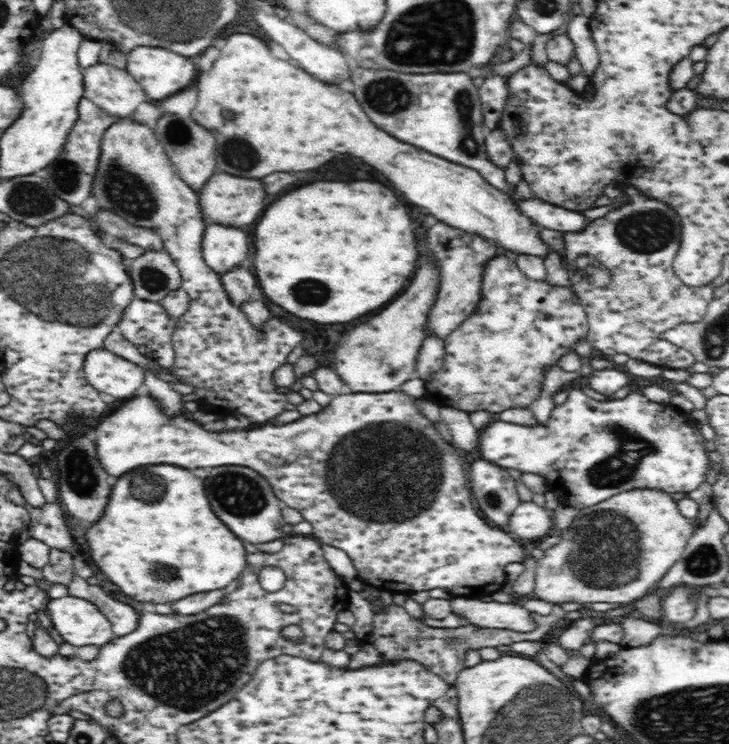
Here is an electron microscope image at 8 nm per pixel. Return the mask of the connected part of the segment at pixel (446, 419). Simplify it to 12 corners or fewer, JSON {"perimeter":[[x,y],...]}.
{"perimeter":[[450,407],[439,411],[456,448],[470,451],[480,431],[467,412]]}

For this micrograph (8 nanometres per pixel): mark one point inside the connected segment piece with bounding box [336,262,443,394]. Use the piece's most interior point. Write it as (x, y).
(379, 356)

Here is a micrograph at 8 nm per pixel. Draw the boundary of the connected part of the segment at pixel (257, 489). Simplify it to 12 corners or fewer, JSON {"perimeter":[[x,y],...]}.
{"perimeter":[[216,467],[212,510],[240,540],[284,538],[283,505],[264,476]]}

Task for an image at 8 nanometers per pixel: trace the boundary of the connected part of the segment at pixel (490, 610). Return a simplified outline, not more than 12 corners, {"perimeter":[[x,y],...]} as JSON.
{"perimeter":[[451,597],[451,609],[480,628],[532,632],[520,604]]}

